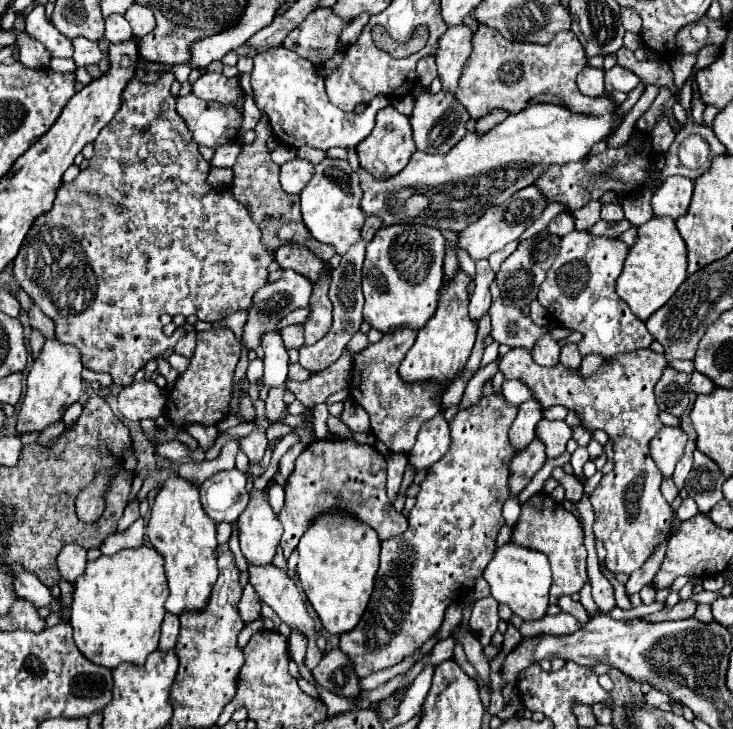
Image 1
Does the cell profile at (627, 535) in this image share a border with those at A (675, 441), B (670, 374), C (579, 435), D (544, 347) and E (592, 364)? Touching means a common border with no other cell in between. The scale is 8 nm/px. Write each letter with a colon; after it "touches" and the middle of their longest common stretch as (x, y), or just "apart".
A: touches (651, 454)
B: touches (655, 386)
C: touches (586, 426)
D: touches (542, 365)
E: touches (590, 375)

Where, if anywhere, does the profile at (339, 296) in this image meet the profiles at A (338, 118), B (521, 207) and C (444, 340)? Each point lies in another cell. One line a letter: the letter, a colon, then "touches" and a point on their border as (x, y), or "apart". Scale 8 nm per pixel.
A: apart
B: apart
C: apart

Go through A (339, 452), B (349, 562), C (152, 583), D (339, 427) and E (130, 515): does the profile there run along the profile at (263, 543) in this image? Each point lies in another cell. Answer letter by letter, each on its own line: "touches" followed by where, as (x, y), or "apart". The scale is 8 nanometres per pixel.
A: touches (282, 529)
B: apart
C: apart
D: apart
E: apart

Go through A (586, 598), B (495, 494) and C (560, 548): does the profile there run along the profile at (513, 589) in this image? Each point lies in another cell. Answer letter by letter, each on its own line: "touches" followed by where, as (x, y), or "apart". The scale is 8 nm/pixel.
A: apart
B: touches (489, 561)
C: touches (544, 554)

